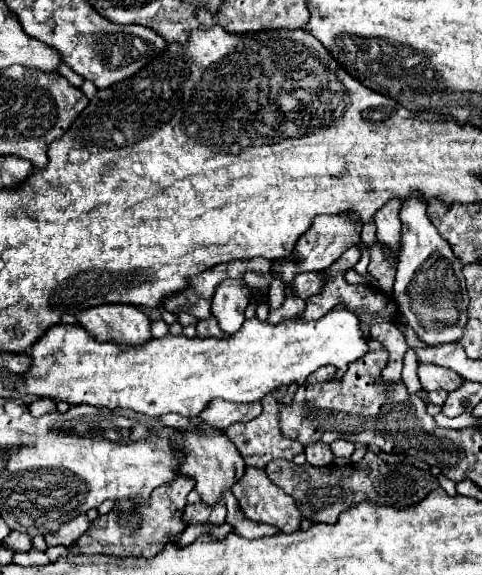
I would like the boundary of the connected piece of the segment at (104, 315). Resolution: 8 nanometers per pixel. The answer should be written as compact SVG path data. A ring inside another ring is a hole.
M101 304L77 314L77 322L95 338L119 344L145 344L151 340L151 320L129 304Z

